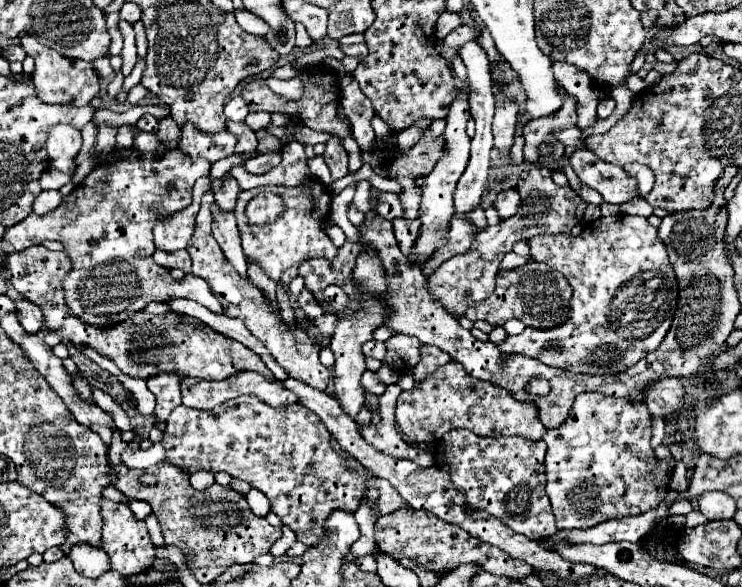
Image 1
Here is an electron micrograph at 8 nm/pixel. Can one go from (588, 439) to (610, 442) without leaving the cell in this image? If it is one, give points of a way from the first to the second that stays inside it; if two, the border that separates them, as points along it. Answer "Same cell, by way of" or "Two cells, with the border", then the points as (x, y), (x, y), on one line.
Same cell, by way of (595, 447)

